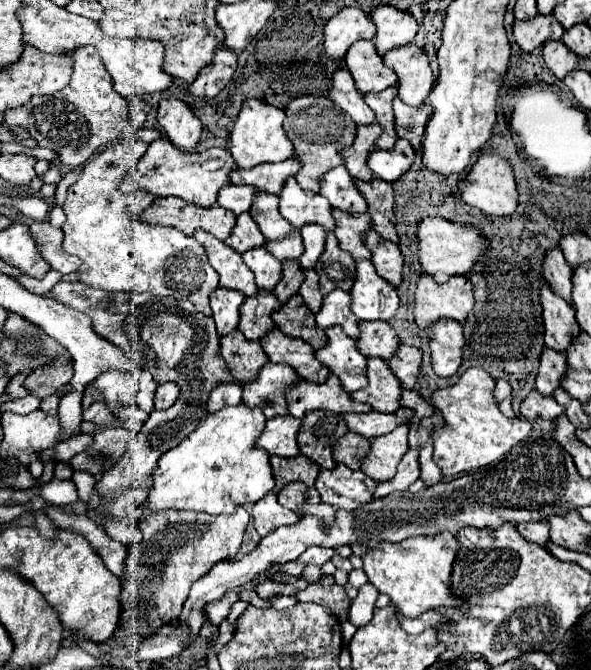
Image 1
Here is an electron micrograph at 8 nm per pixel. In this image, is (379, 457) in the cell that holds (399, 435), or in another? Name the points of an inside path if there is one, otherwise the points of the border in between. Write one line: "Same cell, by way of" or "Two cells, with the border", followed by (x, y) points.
Same cell, by way of (388, 445)

